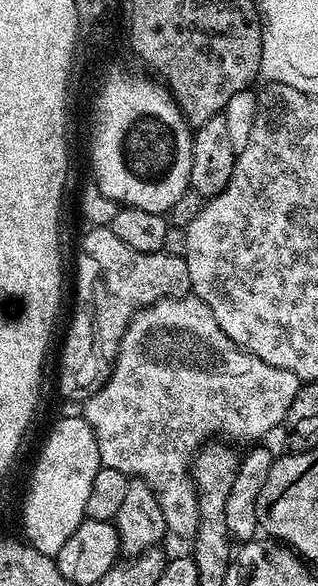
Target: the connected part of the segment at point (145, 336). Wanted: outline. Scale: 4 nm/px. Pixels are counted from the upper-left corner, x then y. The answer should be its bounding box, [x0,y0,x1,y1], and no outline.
[83,297,302,541]

